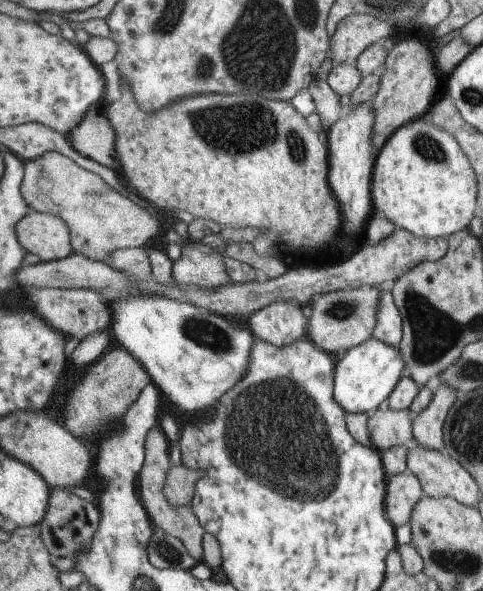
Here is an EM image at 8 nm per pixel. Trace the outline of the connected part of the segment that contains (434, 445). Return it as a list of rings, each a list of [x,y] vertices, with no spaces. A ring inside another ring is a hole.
[[[445,382],[439,383],[426,408],[412,416],[411,433],[416,446],[436,452],[444,451],[443,422],[448,408],[454,402],[455,394],[456,391]]]

